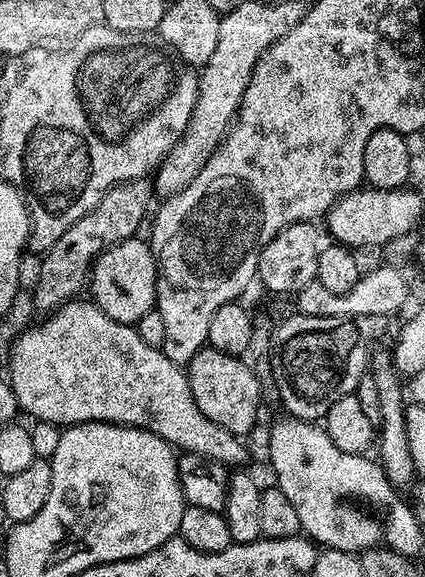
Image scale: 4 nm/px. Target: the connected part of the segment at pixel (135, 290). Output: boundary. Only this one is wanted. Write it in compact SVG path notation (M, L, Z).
M133 238L107 248L93 264L90 273L91 299L114 322L135 326L142 314L156 307L156 256L147 239Z

